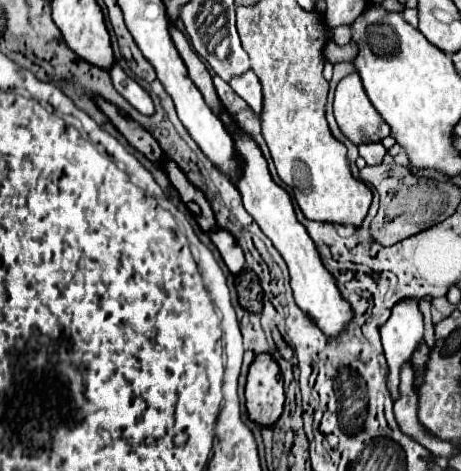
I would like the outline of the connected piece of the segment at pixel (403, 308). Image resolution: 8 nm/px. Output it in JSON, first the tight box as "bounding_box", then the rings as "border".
{"bounding_box":[380,300,424,398],"border":[[[400,300],[400,304],[392,308],[392,316],[388,318],[388,322],[380,328],[384,354],[390,368],[388,388],[392,392],[392,398],[398,398],[400,366],[412,358],[412,352],[424,336],[422,320],[424,318],[418,308],[418,300]]]}

